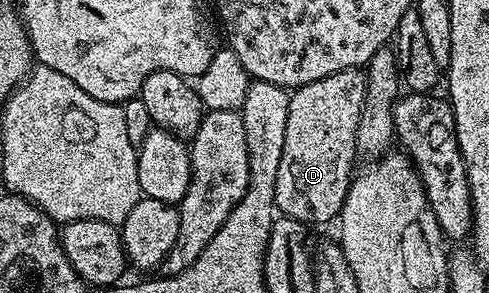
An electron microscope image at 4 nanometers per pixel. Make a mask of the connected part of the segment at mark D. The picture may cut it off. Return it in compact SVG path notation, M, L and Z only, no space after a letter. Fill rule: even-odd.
M350 68L337 74L329 74L317 82L309 82L290 93L289 118L285 118L285 150L281 150L281 166L277 166L275 183L275 207L288 220L299 220L305 226L327 224L343 211L343 203L353 179L351 167L357 161L355 139L357 122L361 118L361 106L367 85L366 71Z

